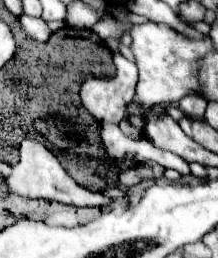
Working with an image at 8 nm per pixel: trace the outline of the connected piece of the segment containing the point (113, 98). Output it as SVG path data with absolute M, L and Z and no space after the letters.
M113 52L113 61L116 66L114 79L88 79L84 81L84 89L80 91L84 107L100 121L100 123L120 123L126 117L126 105L134 99L134 87L138 81L138 69L132 61L128 61L120 52Z

